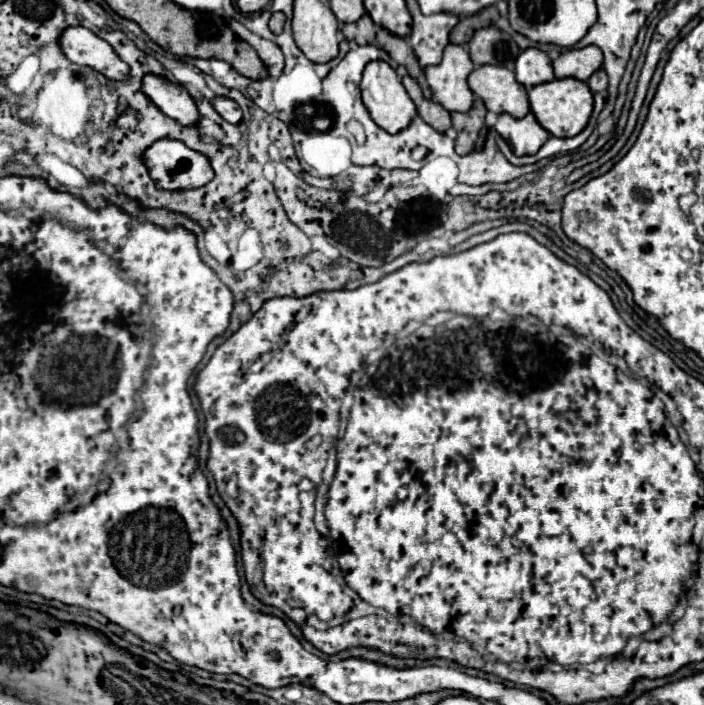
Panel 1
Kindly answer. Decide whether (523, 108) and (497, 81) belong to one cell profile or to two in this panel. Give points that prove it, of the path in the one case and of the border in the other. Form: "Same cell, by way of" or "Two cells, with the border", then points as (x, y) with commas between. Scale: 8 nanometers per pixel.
Same cell, by way of (510, 94)

